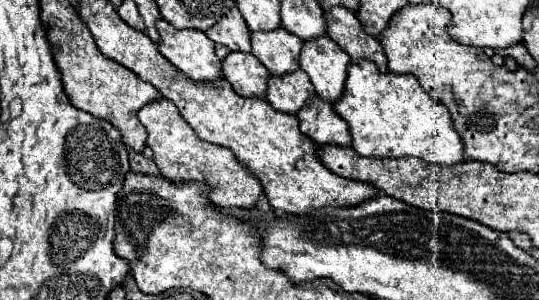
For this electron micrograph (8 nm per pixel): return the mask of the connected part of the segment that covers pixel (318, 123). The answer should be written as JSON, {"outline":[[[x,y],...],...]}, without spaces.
{"outline":[[[312,97],[306,107],[298,113],[300,131],[308,135],[316,145],[352,145],[350,129],[346,121],[320,97]]]}

